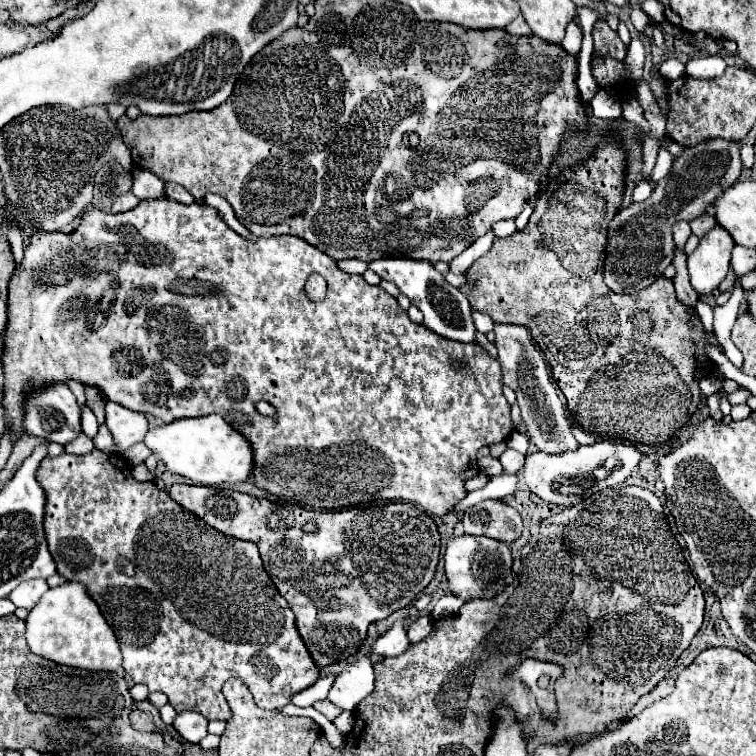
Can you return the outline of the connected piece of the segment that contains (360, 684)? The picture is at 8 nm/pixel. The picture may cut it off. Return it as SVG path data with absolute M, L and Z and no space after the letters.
M375 651L359 657L355 663L349 663L335 679L329 689L329 701L343 711L353 713L357 705L373 691L373 663L371 655Z

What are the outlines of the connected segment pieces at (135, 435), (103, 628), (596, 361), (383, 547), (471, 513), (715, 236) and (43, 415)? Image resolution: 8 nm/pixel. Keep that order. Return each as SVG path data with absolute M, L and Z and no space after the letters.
M107 401L105 411L105 425L115 439L119 455L125 453L131 445L143 441L147 433L147 419L143 413L135 413L113 401Z
M63 583L49 589L39 603L29 611L25 639L29 649L45 659L61 665L71 665L89 671L123 671L121 651L113 629L107 625L101 609L95 605L93 597L85 591L83 583Z
M535 207L533 215L523 231L517 231L511 237L493 241L493 247L479 261L475 261L469 267L467 285L461 287L461 293L469 299L471 307L475 307L481 313L487 313L495 323L515 323L515 325L523 325L523 327L531 329L533 339L539 343L539 347L545 353L545 359L551 365L555 383L559 385L559 389L563 391L563 395L567 399L567 409L571 411L577 425L583 427L589 435L593 435L595 439L613 439L619 443L625 441L625 443L633 443L633 445L639 445L639 443L661 445L661 443L671 441L675 437L675 433L691 421L691 417L695 415L695 411L701 405L697 351L703 351L705 345L715 345L719 351L723 351L723 347L717 343L713 333L709 333L709 335L705 333L699 315L693 315L693 319L691 319L689 307L685 307L675 297L675 289L673 289L671 279L663 277L663 281L655 281L653 285L649 285L645 291L639 291L639 293L617 295L603 283L603 271L597 271L597 275L593 275L593 279L585 279L585 275L573 275L573 271L567 271L565 267L561 267L561 259L557 259L557 255L553 255L553 251L549 251L549 247L541 247L541 231L537 231L537 215L541 215L541 207Z
M173 485L169 497L217 531L253 541L259 547L265 571L295 613L299 635L319 667L349 659L361 647L367 627L413 603L433 579L439 563L441 541L437 525L411 503L371 503L367 507L353 507L353 511L305 511L297 503L255 499L237 491L219 491L203 485Z
M487 499L465 511L463 527L467 535L485 535L497 541L513 543L521 535L523 523L513 507Z
M715 223L715 227L701 237L699 247L687 255L691 285L699 295L707 295L725 279L731 267L733 247L733 237L719 223Z
M49 383L49 387L41 387L39 393L29 391L29 397L25 397L25 415L23 415L23 429L35 437L45 437L55 443L69 443L79 433L79 405L75 401L75 395L69 391L65 383Z

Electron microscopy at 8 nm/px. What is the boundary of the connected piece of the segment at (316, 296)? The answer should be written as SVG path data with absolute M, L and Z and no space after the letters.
M312 274L308 277L304 290L310 300L321 301L326 296L327 283L320 275Z

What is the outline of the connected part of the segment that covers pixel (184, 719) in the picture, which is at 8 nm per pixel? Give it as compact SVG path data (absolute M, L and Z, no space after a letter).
M179 713L173 727L189 743L199 743L207 735L207 721L199 713Z

